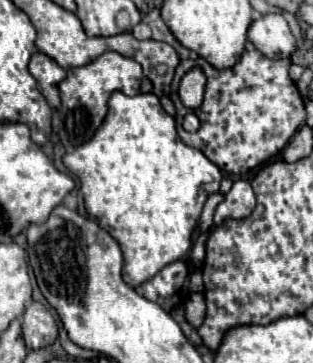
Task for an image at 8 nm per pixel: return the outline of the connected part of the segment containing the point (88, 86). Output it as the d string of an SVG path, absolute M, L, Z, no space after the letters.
M106 51L88 65L74 67L66 71L66 79L58 85L62 97L62 129L60 141L66 149L74 149L86 143L106 117L106 105L114 91L124 91L126 95L138 95L142 83L142 67L130 57L116 51Z

